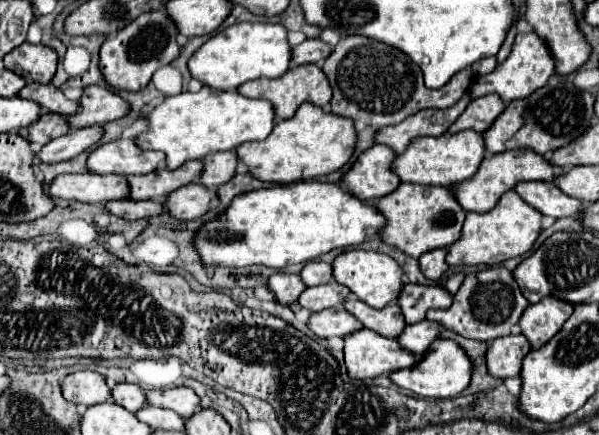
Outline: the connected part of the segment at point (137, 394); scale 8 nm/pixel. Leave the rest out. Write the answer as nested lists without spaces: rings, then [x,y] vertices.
[[[119,383],[111,389],[113,393],[113,401],[119,403],[121,407],[125,407],[127,411],[135,413],[141,411],[147,405],[147,397],[145,391],[139,385],[127,385],[127,383]]]

